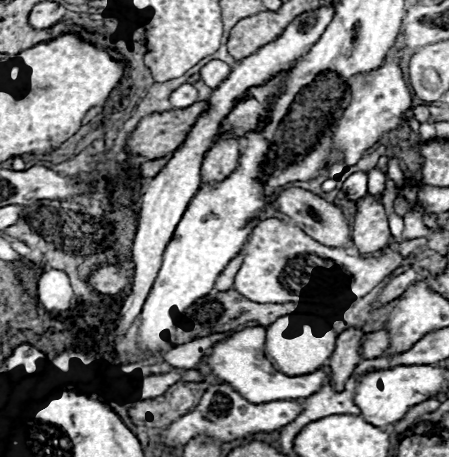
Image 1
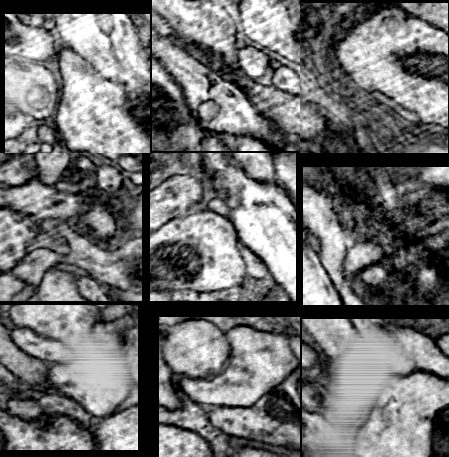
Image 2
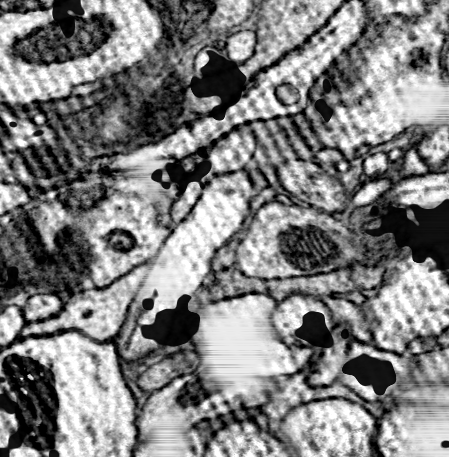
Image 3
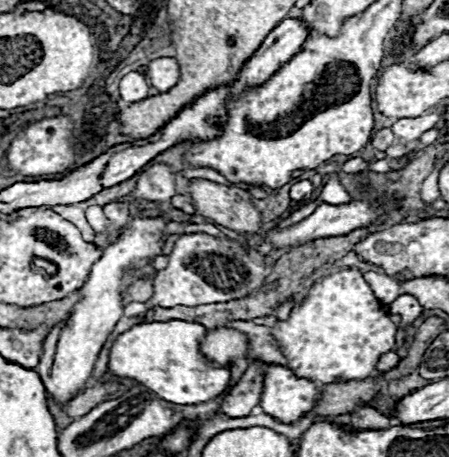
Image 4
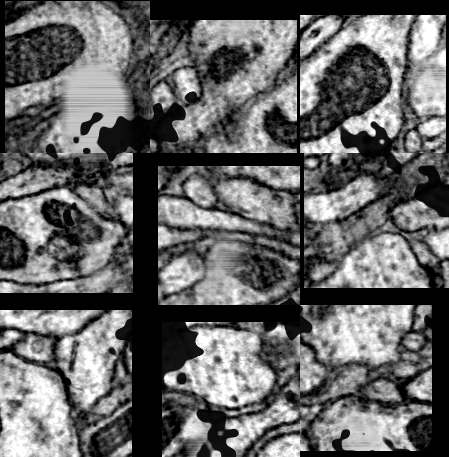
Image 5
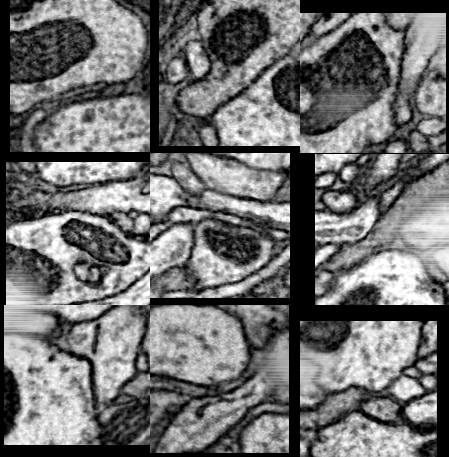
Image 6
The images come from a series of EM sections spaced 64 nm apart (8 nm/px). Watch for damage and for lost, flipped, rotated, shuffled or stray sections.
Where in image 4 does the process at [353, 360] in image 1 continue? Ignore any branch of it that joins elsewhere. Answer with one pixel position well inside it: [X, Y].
[247, 394]

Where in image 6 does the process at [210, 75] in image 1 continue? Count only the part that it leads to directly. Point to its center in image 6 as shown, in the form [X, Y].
[199, 62]

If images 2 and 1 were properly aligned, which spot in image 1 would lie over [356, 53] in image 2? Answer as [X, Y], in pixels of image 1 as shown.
[107, 71]

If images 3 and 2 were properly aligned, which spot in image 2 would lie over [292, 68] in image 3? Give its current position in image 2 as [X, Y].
[203, 83]

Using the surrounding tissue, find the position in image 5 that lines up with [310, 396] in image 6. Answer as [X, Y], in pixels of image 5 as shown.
[304, 373]

